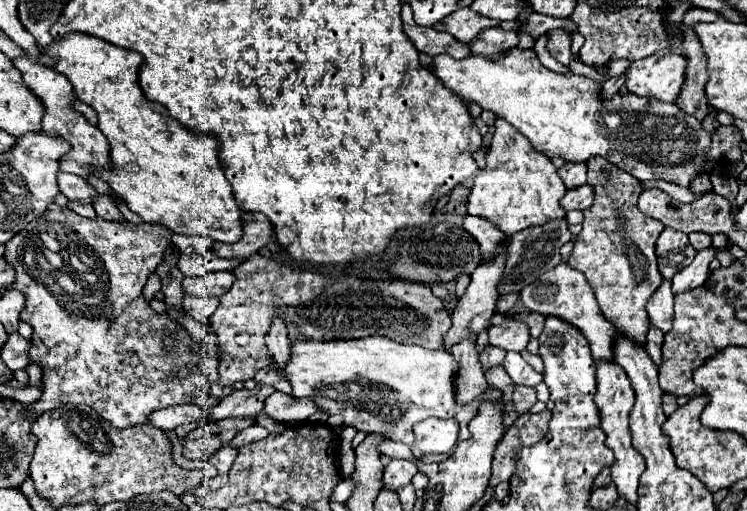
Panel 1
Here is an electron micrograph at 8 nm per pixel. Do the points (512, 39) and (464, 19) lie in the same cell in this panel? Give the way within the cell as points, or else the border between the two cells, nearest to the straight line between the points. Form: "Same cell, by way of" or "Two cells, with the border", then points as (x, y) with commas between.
Two cells, with the border (467, 44), (470, 43), (474, 38), (476, 38), (476, 36), (482, 30), (498, 27), (500, 25)

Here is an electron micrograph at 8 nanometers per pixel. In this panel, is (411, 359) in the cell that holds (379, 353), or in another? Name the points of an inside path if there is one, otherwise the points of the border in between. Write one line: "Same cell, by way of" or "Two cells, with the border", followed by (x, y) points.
Same cell, by way of (395, 359)

